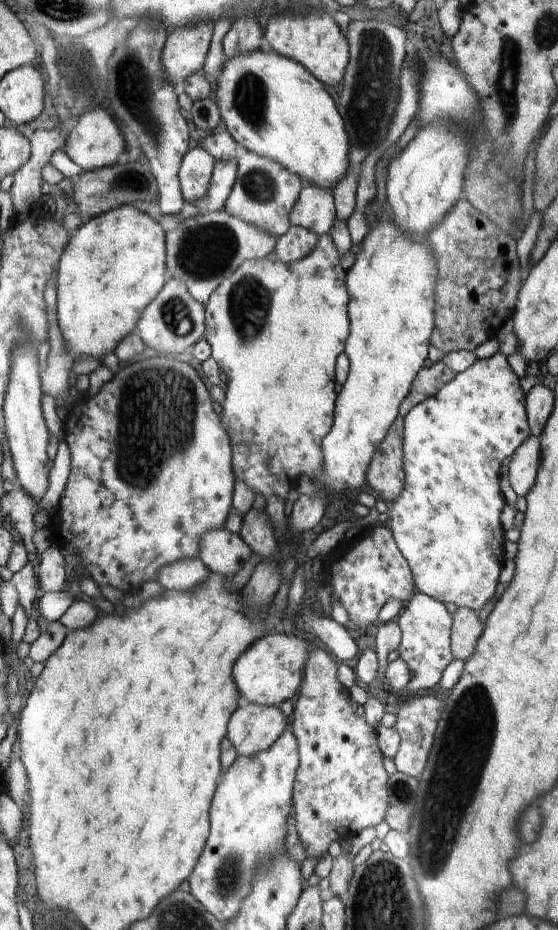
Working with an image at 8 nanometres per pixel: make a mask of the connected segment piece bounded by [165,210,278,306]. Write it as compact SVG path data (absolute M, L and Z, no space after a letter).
M224 210L201 212L197 216L182 220L174 230L165 234L166 280L183 280L192 298L205 306L218 285L239 264L250 259L264 258L274 250L277 238Z

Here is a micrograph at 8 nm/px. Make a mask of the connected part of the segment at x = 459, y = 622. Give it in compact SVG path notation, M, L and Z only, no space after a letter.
M458 607L451 615L451 651L454 658L466 662L484 629L478 619L478 612L471 608Z

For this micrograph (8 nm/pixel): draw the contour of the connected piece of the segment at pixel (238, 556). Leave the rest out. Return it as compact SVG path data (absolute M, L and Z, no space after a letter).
M222 526L217 529L210 529L202 535L197 557L210 571L231 579L252 555L252 549L243 541L239 534L232 534L226 527Z

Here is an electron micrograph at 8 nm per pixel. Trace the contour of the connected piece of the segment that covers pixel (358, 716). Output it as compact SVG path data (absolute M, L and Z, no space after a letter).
M315 646L314 648L315 650L310 655L309 661L305 664L303 679L300 683L300 694L298 694L296 705L293 706L294 720L292 720L292 732L297 740L299 763L293 784L292 804L294 805L294 816L291 821L296 825L298 838L300 842L302 842L302 846L306 849L307 858L314 858L314 860L319 861L320 858L325 857L328 846L330 846L334 840L338 840L338 842L342 843L344 840L348 840L348 838L356 835L360 830L364 830L364 828L368 828L369 826L375 827L378 823L382 822L385 818L389 803L387 793L389 774L386 772L383 765L384 756L377 743L376 728L371 727L366 722L364 718L364 707L352 700L347 687L340 684L337 677L337 665L334 663L334 660L332 660L332 657L324 650L316 648Z

